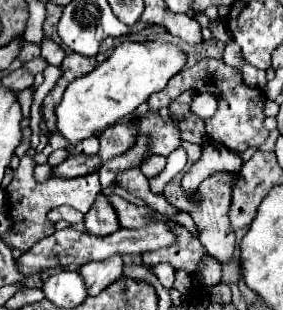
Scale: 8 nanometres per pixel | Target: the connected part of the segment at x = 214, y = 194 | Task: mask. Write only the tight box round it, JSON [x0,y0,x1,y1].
[165,142,235,264]

